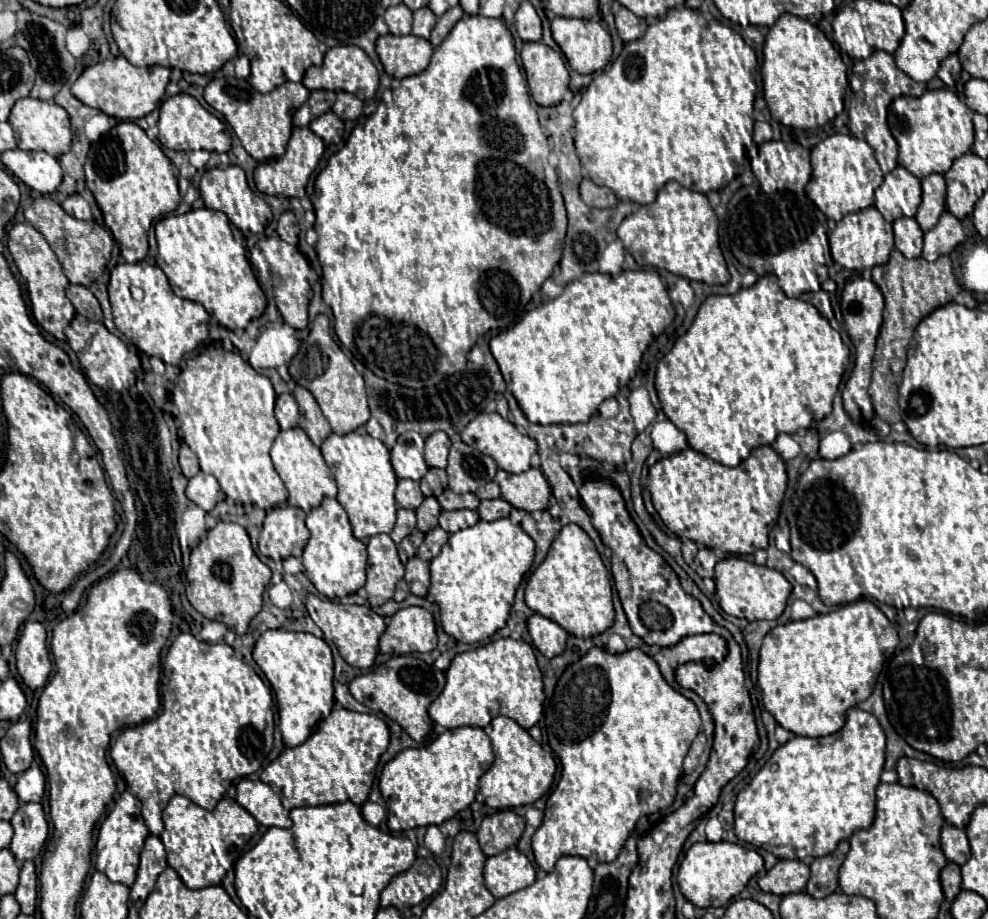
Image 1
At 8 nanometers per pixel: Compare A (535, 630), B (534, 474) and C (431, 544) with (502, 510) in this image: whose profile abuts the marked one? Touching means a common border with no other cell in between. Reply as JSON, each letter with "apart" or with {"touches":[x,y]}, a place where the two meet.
{"A":"apart","B":{"touches":[507,501]},"C":"apart"}

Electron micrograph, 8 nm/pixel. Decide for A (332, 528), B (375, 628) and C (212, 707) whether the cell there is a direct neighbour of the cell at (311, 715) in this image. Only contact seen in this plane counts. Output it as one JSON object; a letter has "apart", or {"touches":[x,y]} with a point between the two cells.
{"A":"apart","B":{"touches":[327,642]},"C":{"touches":[265,680]}}

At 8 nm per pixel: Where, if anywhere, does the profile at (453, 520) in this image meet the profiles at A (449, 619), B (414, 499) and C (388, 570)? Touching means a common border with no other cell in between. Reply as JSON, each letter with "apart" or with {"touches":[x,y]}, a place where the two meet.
{"A":{"touches":[465,527]},"B":"apart","C":"apart"}

